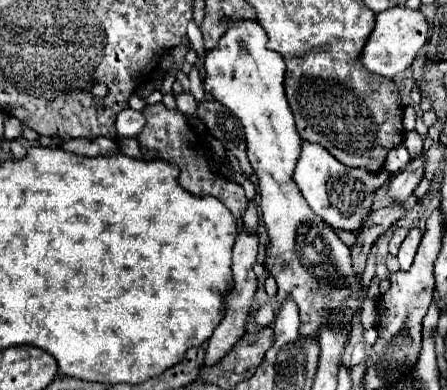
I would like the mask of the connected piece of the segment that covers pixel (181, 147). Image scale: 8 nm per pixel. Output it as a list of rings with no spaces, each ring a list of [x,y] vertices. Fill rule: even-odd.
[[[154,103],[154,105],[148,105],[144,109],[144,117],[146,117],[146,125],[142,129],[142,133],[138,135],[138,143],[146,149],[146,153],[154,153],[156,159],[162,159],[166,163],[174,163],[178,165],[180,169],[180,175],[178,175],[178,183],[192,195],[196,197],[216,197],[220,199],[230,211],[232,215],[240,221],[242,215],[246,213],[246,207],[248,207],[248,199],[244,195],[244,189],[234,183],[234,181],[228,181],[226,177],[222,177],[220,173],[214,173],[208,165],[206,165],[206,151],[202,147],[194,147],[190,143],[190,133],[192,133],[192,127],[188,123],[188,119],[178,111],[178,109],[168,109],[164,103]]]

